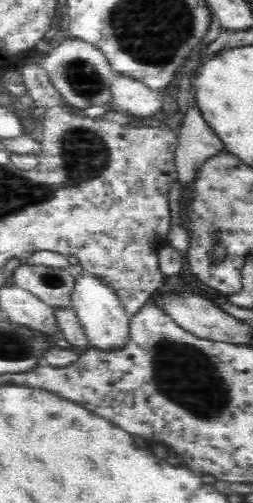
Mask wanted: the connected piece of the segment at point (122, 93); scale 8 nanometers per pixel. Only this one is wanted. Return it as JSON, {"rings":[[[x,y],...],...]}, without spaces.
{"rings":[[[116,75],[110,90],[112,107],[124,115],[131,113],[142,118],[160,112],[163,106],[159,90],[153,90],[129,76]]]}

